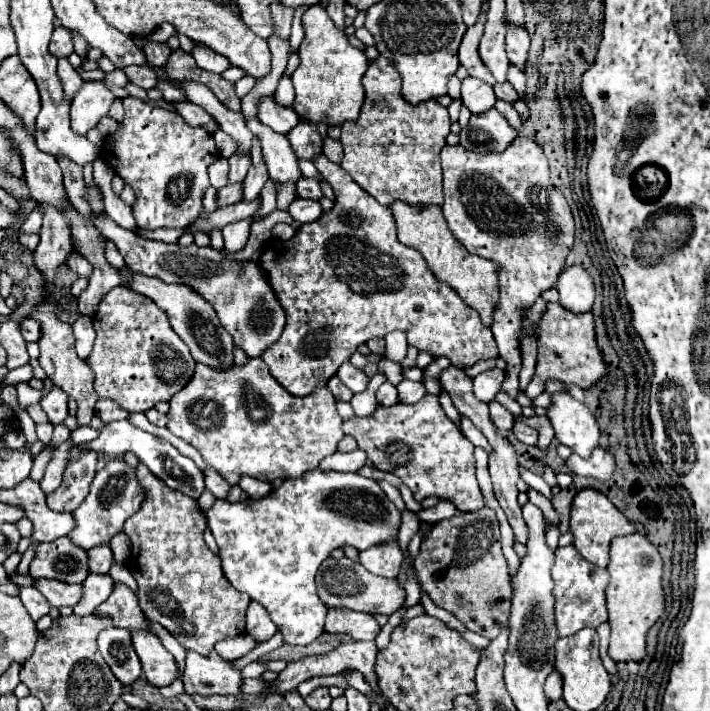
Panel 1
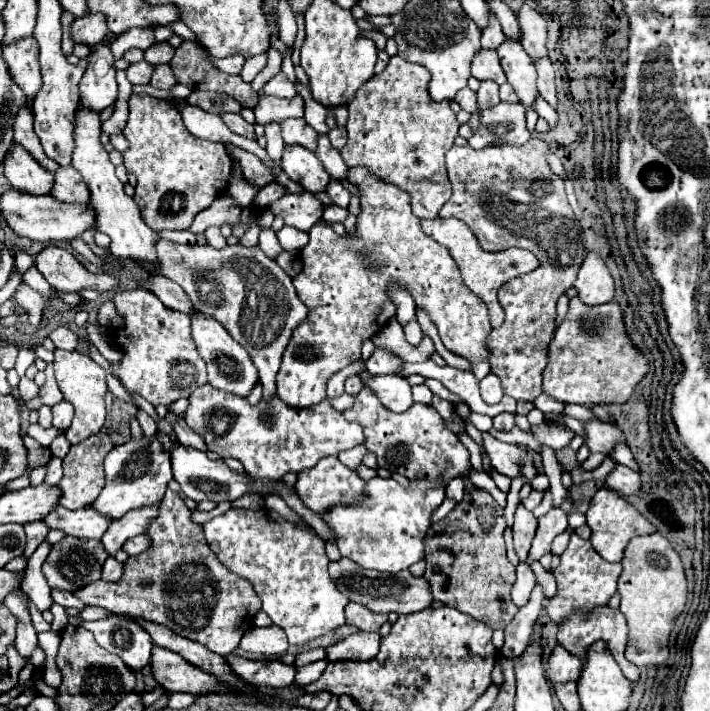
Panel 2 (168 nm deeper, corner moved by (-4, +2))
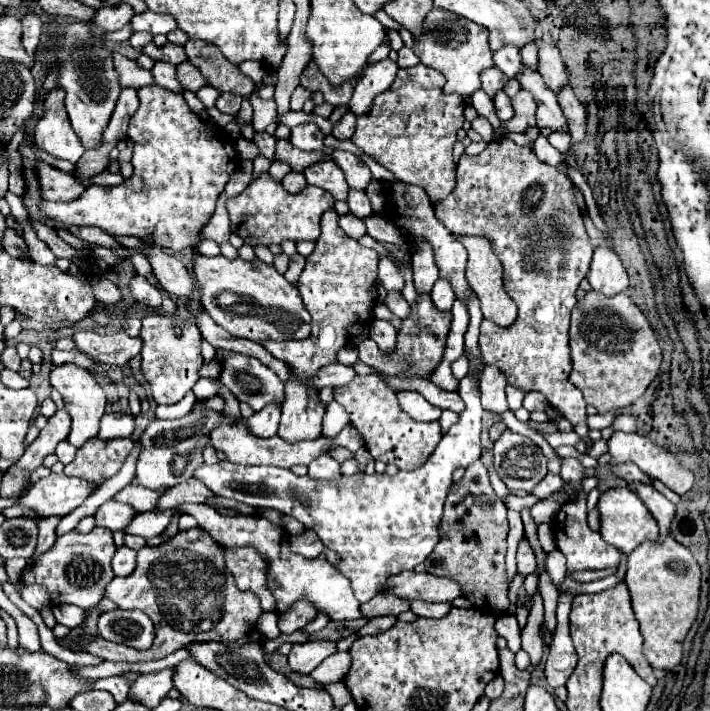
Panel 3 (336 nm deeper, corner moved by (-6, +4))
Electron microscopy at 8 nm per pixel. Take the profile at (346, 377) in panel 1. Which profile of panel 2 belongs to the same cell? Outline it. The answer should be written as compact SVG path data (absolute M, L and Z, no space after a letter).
M368 371L360 373L364 385L368 385L378 399L394 413L404 413L414 405L412 387L406 379L398 379L392 375L370 375Z

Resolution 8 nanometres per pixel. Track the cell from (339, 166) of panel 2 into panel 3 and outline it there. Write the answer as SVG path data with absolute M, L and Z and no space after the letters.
M334 149L332 151L332 159L344 171L344 177L346 177L346 181L348 181L348 185L352 189L364 189L370 183L370 179L372 179L370 169L354 153L342 151L342 149Z

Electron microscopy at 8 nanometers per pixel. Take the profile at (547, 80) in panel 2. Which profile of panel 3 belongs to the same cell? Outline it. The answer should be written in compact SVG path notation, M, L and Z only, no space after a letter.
M564 85L564 89L560 89L560 93L556 93L556 99L560 101L562 113L568 121L568 133L570 133L572 141L574 143L582 141L584 131L586 131L586 109L584 109L584 105L576 99L570 85Z

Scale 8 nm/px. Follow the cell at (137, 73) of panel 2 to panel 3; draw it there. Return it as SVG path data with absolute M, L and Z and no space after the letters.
M156 61L154 67L150 69L150 73L152 73L156 85L160 85L160 87L164 87L164 89L170 89L170 91L174 91L174 93L182 93L182 85L180 85L178 79L176 79L176 69L174 69L170 63L166 63L166 61Z

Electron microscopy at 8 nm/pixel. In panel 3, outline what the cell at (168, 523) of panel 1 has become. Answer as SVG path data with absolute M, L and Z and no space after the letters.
M188 529L180 531L174 539L158 545L158 547L144 547L138 551L136 569L128 577L114 577L110 585L104 591L104 597L114 601L120 609L140 609L144 611L156 625L156 643L148 651L138 651L127 645L106 641L98 637L96 641L86 641L84 635L79 635L70 641L68 649L81 649L88 653L94 653L96 657L110 659L110 661L126 661L126 663L142 663L142 661L158 661L166 655L182 649L188 643L194 641L220 641L220 643L236 643L238 639L244 639L248 633L256 629L256 621L262 615L260 599L248 591L236 589L232 573L228 573L224 551L212 541L204 529Z

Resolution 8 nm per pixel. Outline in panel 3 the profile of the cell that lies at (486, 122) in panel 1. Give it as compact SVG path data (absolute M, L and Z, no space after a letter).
M518 91L518 95L512 99L512 107L514 107L514 117L510 121L504 121L500 125L500 129L494 129L492 133L492 141L496 139L504 139L510 133L526 133L528 129L536 127L534 123L534 113L536 113L536 101L532 99L532 95L528 91Z

